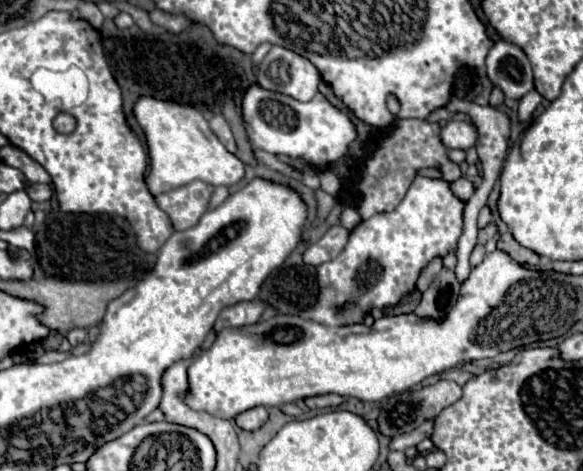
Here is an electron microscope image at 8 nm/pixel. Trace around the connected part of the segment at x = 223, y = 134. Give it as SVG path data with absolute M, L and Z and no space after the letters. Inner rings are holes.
M216 114L212 120L210 120L210 130L218 136L218 140L226 146L228 152L236 152L236 142L234 142L234 136L232 136L232 130L226 122L224 116Z

